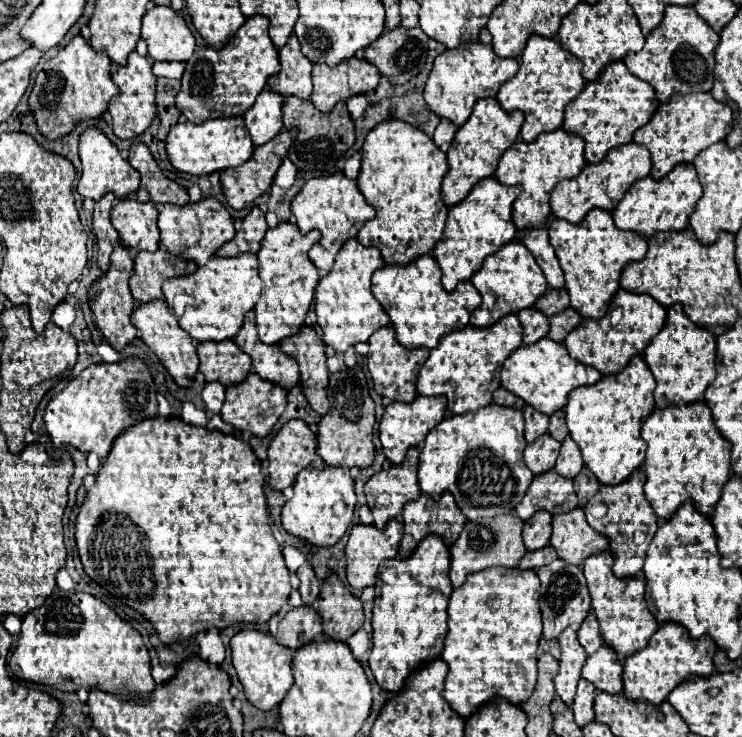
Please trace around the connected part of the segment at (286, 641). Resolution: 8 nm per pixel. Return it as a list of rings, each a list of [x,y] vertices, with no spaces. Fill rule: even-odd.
[[[295,608],[291,610],[281,622],[279,622],[279,632],[275,636],[277,644],[289,648],[289,650],[299,650],[305,644],[317,640],[321,636],[321,618],[313,608]]]

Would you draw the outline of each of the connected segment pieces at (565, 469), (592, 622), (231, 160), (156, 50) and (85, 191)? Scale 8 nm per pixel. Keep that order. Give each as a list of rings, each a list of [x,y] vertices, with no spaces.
[[[567,436],[565,442],[561,444],[561,452],[555,464],[555,472],[563,478],[573,480],[579,472],[583,470],[583,460],[581,460],[581,450],[573,444],[573,440]]]
[[[591,612],[591,614],[585,618],[585,624],[581,624],[581,630],[577,632],[577,636],[579,636],[579,644],[585,648],[587,656],[595,654],[595,652],[603,646],[603,644],[601,644],[601,636],[599,636],[597,628],[599,628],[597,618],[595,618],[595,616],[593,616],[593,612]]]
[[[215,118],[215,120],[205,120],[203,124],[175,124],[167,136],[167,158],[171,166],[179,172],[191,174],[191,176],[205,176],[213,172],[221,172],[225,168],[237,168],[243,162],[247,162],[253,154],[253,142],[249,140],[249,132],[245,132],[245,122],[241,118]]]
[[[153,6],[143,16],[141,36],[149,46],[149,58],[159,62],[187,62],[195,52],[191,30],[169,6]]]
[[[89,128],[81,136],[81,140],[79,140],[79,158],[81,158],[83,174],[81,174],[81,180],[77,184],[77,192],[81,194],[83,200],[89,198],[93,202],[99,202],[101,196],[105,196],[107,192],[113,192],[117,198],[129,198],[131,194],[137,192],[137,188],[139,188],[137,172],[133,172],[133,168],[129,168],[129,162],[121,158],[119,150],[97,128]]]

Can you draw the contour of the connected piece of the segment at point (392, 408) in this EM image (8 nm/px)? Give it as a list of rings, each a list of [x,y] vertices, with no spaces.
[[[417,396],[413,404],[399,404],[393,402],[385,408],[383,420],[379,424],[379,438],[383,444],[383,452],[391,464],[401,464],[405,458],[405,452],[411,446],[417,446],[419,442],[425,440],[429,430],[433,430],[447,414],[447,404],[445,396]]]

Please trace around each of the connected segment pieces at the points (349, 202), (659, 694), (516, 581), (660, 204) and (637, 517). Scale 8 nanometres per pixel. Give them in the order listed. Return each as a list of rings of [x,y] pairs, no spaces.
[[[335,172],[331,176],[307,180],[303,190],[291,202],[291,212],[295,216],[295,224],[299,226],[299,230],[303,234],[311,232],[311,230],[321,232],[321,240],[319,240],[319,244],[315,244],[309,250],[309,258],[323,272],[329,272],[333,268],[335,256],[341,250],[341,246],[347,240],[355,238],[357,232],[363,228],[363,224],[375,216],[375,208],[365,202],[355,180],[345,178],[343,172]]]
[[[661,624],[659,630],[651,636],[649,644],[629,656],[623,666],[623,696],[633,702],[649,702],[653,706],[659,706],[667,700],[669,692],[679,686],[681,682],[689,680],[691,676],[711,676],[713,674],[713,656],[717,652],[717,646],[709,636],[701,636],[697,640],[691,640],[685,628],[679,628],[675,624]]]
[[[487,568],[485,572],[477,572],[473,576],[467,576],[467,582],[461,588],[455,588],[449,600],[449,632],[445,636],[445,650],[441,654],[441,660],[449,666],[449,674],[445,678],[445,690],[443,690],[443,698],[447,700],[447,704],[453,708],[453,712],[457,712],[461,718],[469,718],[471,714],[475,714],[481,706],[489,704],[493,698],[505,698],[509,704],[519,706],[525,700],[531,698],[533,690],[535,690],[535,682],[537,682],[537,648],[539,648],[539,640],[541,640],[541,612],[539,612],[539,580],[535,572],[529,570],[509,570],[509,568]]]
[[[679,164],[663,180],[645,178],[629,188],[625,198],[613,212],[613,220],[617,228],[637,232],[645,238],[651,238],[655,232],[681,232],[689,228],[689,216],[693,214],[701,194],[703,190],[693,164]]]
[[[637,472],[619,486],[601,486],[597,496],[593,498],[593,500],[603,502],[607,506],[607,516],[601,520],[591,516],[589,504],[585,506],[585,516],[589,520],[589,526],[593,526],[599,534],[609,538],[609,550],[613,552],[613,558],[615,558],[613,574],[619,578],[637,576],[641,572],[647,546],[657,532],[657,516],[653,516],[653,508],[643,494],[643,482],[645,482],[643,472]]]

